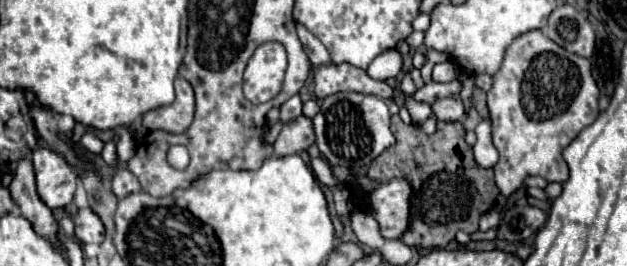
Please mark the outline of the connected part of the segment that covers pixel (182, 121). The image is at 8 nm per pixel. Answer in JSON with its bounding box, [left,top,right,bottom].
[143,79,195,133]

